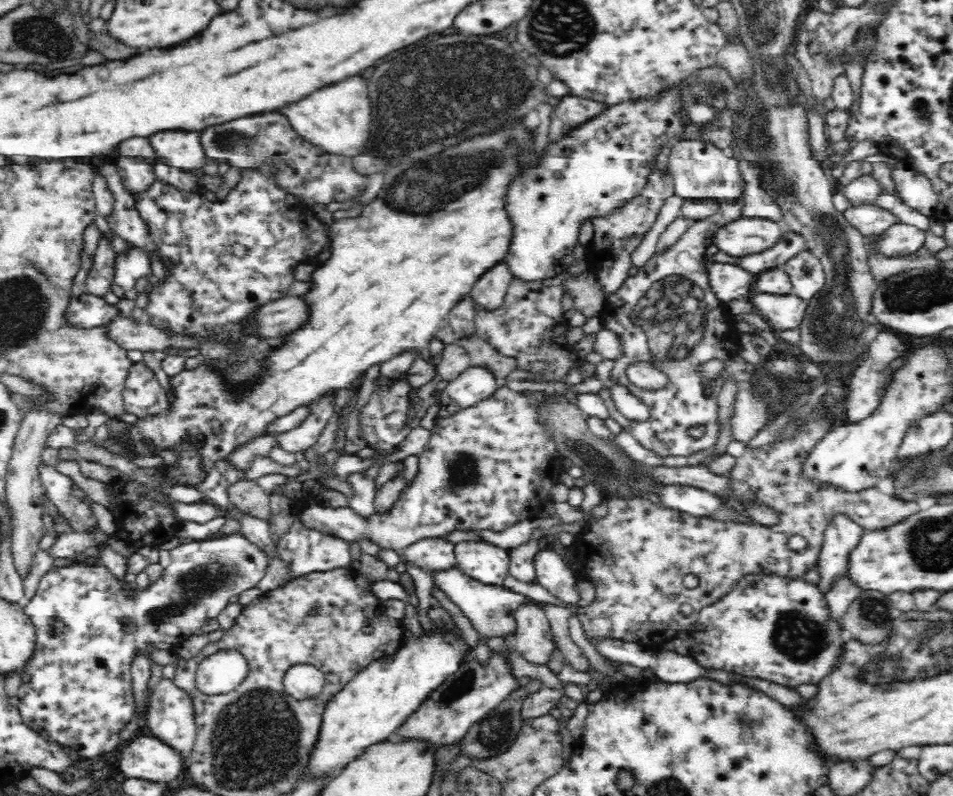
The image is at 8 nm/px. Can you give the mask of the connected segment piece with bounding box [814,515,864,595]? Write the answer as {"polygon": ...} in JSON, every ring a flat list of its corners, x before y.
{"polygon":[[844,515,836,516,828,524,814,568,820,579,815,586,822,595,826,595,838,580,845,578,849,552,855,547,863,530,859,524]]}

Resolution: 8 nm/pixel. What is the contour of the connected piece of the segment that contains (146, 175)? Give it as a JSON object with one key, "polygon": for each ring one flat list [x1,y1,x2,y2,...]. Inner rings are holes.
{"polygon":[[118,156,116,160,118,170,122,175,124,187,134,194,145,189,157,176,154,174,153,166,146,158,138,156]]}

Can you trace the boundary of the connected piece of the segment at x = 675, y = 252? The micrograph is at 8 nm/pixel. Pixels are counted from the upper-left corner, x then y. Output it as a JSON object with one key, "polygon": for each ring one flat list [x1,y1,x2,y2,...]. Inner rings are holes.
{"polygon":[[742,195,733,198,733,201,724,199,717,214,690,222,687,231,670,250,655,254,638,269,636,275,626,277,622,286,608,295,606,306,598,313,603,326,620,335,624,343,624,354,613,361,615,365,611,368,609,380,630,388,632,394,642,399,650,407,650,418,644,422,628,421,618,412,609,388,600,389,597,394,606,406,605,412,644,448,660,457,686,457,716,444,720,434,717,396,728,376,736,380,738,387,730,420,734,440,748,444,775,416,777,403,773,390,756,376,757,367,740,359,740,349,736,345,738,331,733,327,734,317,709,287,707,263,704,261,714,232,739,220,743,216,743,208],[640,360,654,360,668,375,668,384,660,390,649,392,636,388,625,370],[710,360,723,360,726,365,714,380,707,380,700,374,700,365],[698,426,704,429,703,435,690,435,690,430]]}

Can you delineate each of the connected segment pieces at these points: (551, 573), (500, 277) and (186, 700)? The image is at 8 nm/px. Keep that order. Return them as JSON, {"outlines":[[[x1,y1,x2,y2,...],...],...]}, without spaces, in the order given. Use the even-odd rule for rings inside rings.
{"outlines":[[[547,543,541,544,536,551,534,571,537,583,544,589,566,604,577,605,580,600,577,572,572,572,568,562,554,548,548,548]],[[505,259,488,268,488,272,484,272,471,288,470,293,474,299,475,308,494,309,500,305,512,277,513,274]],[[163,677,158,686,150,688,148,709,144,718,152,737,166,741,168,745,182,751,184,758,192,750,196,738,196,715,193,699,188,691,178,687,173,679]]]}

